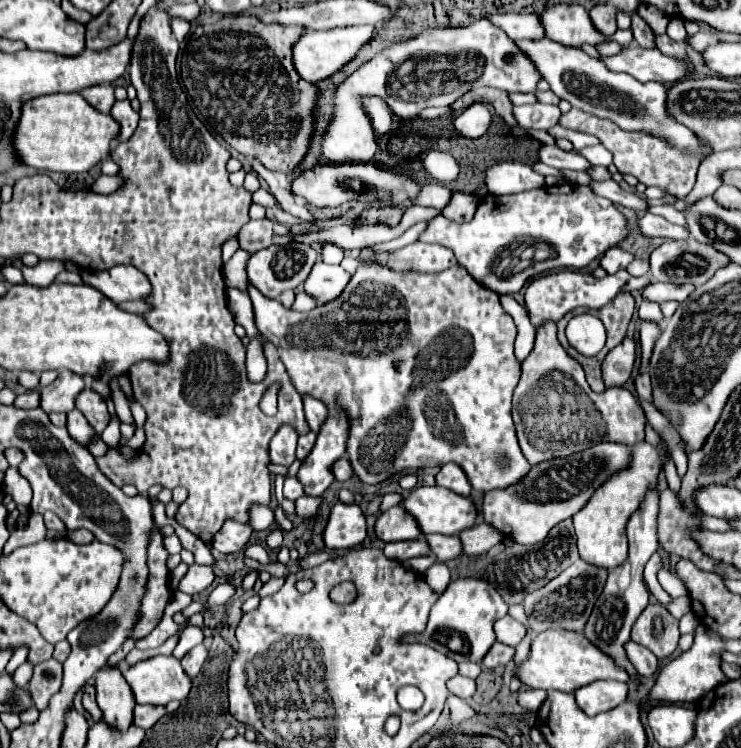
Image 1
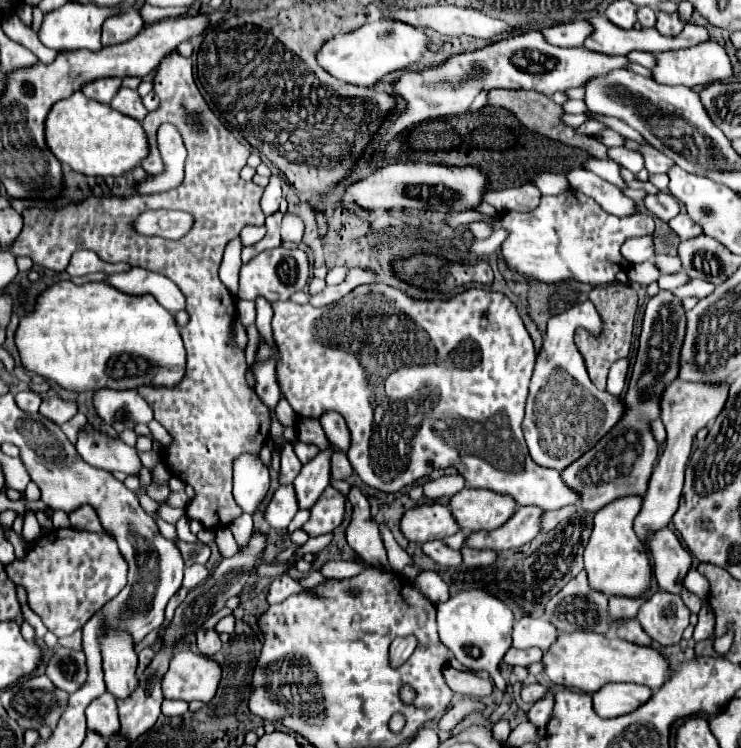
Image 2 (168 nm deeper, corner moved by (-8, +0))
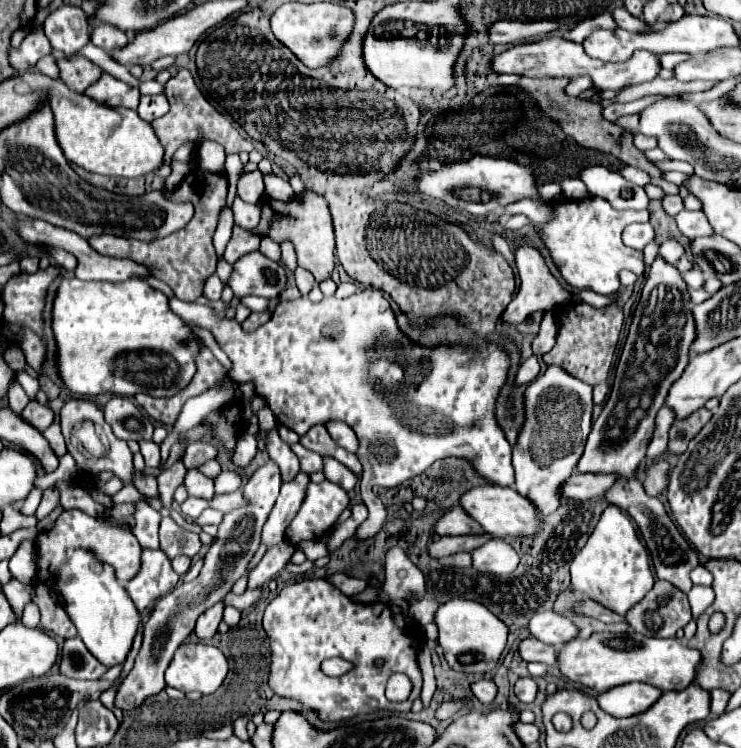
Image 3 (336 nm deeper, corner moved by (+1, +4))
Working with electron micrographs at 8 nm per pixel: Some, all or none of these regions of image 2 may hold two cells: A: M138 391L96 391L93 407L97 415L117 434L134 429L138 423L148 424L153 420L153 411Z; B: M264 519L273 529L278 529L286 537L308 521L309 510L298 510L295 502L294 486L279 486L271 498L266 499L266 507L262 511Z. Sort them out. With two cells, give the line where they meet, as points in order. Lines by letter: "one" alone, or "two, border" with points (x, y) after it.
A: one
B: two, border (299, 510), (286, 527), (286, 533)

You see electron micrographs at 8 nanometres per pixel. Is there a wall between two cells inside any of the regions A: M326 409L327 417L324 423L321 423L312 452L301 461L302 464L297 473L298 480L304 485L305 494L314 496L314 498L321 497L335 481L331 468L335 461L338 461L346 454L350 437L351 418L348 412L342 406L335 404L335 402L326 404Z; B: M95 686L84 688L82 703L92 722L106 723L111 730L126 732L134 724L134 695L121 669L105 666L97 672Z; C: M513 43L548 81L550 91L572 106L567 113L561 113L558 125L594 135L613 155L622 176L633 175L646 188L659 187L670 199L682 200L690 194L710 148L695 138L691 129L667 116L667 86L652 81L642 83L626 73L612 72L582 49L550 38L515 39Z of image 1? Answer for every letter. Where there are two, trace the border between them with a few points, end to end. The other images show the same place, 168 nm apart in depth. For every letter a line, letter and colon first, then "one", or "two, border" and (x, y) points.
A: one
B: two, border (95, 686), (94, 697), (101, 714), (101, 721)
C: two, border (572, 108), (609, 119), (624, 129), (657, 133), (679, 148), (705, 155)

